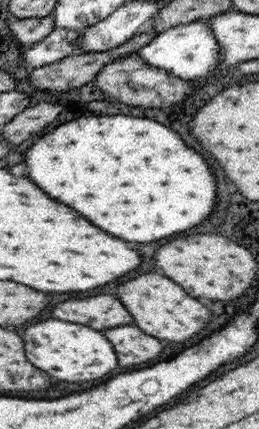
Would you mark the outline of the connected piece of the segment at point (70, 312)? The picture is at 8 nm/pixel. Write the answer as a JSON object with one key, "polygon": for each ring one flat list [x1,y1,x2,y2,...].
{"polygon":[[95,295,85,299,63,301,51,309,51,317,69,323,83,323,97,331,133,323,129,311,113,295]]}

